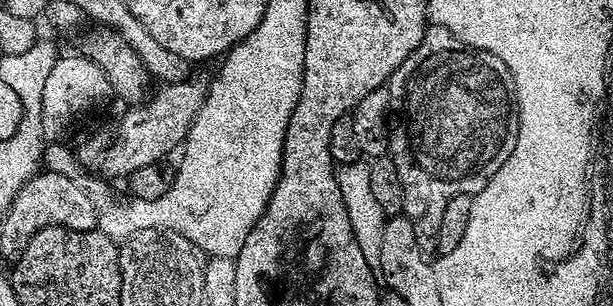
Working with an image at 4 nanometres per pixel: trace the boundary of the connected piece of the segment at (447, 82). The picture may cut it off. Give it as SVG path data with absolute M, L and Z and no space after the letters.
M433 25L426 28L423 39L387 82L389 90L389 151L395 171L403 183L403 215L417 228L421 250L432 254L437 248L437 228L443 219L443 210L455 195L475 194L503 167L507 155L515 147L519 131L517 92L511 71L503 59L495 59L487 51L472 49L451 31Z

